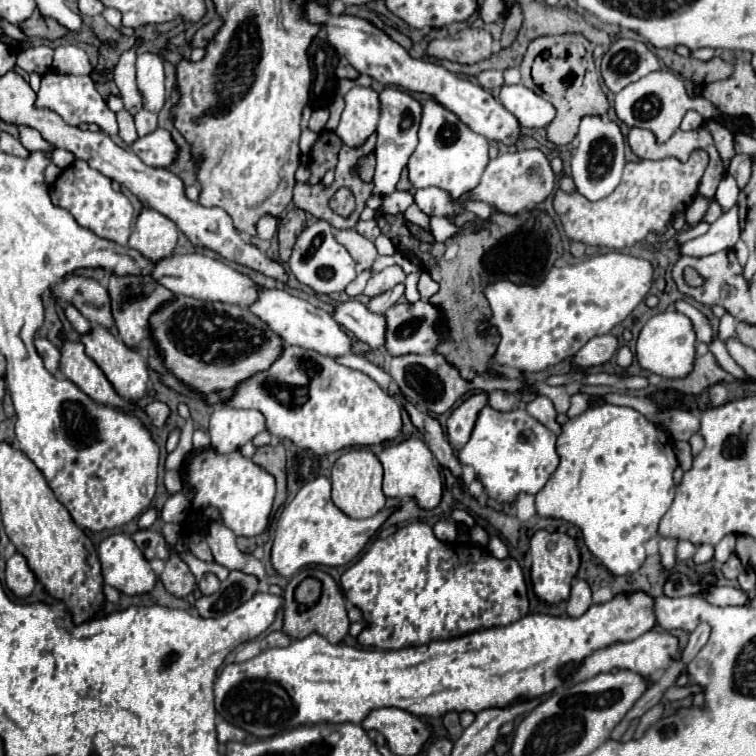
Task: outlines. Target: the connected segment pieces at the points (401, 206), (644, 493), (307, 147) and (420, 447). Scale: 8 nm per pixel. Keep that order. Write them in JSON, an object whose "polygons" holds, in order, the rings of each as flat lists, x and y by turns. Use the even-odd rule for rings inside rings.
{"polygons":[[[395,191,387,197,380,198,378,195,372,195,367,201,366,206,371,209,379,209,383,213,389,213,389,215,397,215,397,213,405,213,405,209,413,203,411,199,413,195,409,191]],[[605,403,589,407,581,415,561,425,561,433,557,437,557,455,559,467,549,477,545,487,535,495,537,515,563,519,577,525,583,531,589,553,601,561,611,575,629,575,639,571,647,557,643,545,647,539,657,535,659,521,675,497,673,471,677,469,677,457,671,435,631,407]],[[303,129,303,133,301,133,299,140,299,148,301,153,310,153,315,141,317,141,317,133,313,133,313,131,309,131,309,129]],[[409,437,401,443,391,443,387,445,381,453,379,453,379,461,385,469,385,479,383,479,383,493,387,497,395,497,395,499,403,499,405,495,411,495,419,501,419,507,423,509,433,509,439,505,441,501,441,493,443,493,443,483,441,483,441,475,439,475,439,467,433,459,433,453,429,451,429,447,417,439,417,437]]]}

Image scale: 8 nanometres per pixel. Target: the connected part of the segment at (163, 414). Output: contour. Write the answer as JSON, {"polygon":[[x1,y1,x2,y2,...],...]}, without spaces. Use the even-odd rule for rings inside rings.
{"polygon":[[153,401,151,405,147,405,145,411,153,419,155,425,163,425,165,419,167,419,167,415,169,415,169,407,165,403,159,403,159,401]]}

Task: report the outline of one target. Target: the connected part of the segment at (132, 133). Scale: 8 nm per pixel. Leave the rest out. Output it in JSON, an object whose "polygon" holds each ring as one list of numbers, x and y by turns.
{"polygon":[[123,109,121,113,117,113,117,121,119,121,119,137,127,143,127,145,133,145,137,141,137,131,135,131,135,123,133,123,133,117]]}

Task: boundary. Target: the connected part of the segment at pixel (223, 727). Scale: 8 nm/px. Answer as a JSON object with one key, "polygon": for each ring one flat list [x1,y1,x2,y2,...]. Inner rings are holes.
{"polygon":[[219,721,217,725,217,735,219,735,219,743,227,743,227,741,243,741,247,737,247,731,227,723,227,721]]}

